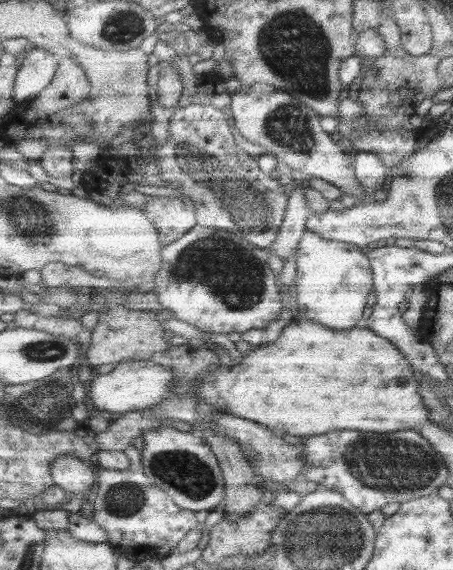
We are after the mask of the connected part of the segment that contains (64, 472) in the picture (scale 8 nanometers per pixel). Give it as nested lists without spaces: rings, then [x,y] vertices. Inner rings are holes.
[[[65,454],[55,462],[53,476],[55,476],[55,486],[83,498],[87,498],[91,486],[99,482],[99,478],[95,478],[93,464],[83,462],[79,456],[73,454]]]

